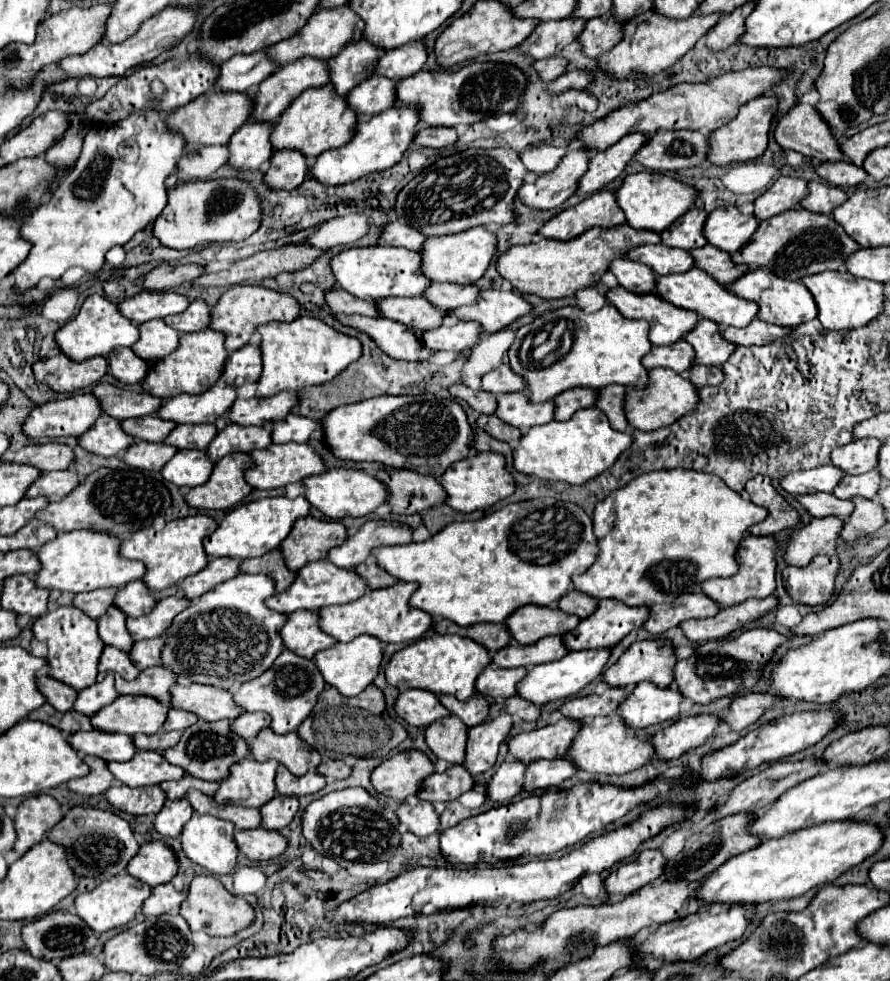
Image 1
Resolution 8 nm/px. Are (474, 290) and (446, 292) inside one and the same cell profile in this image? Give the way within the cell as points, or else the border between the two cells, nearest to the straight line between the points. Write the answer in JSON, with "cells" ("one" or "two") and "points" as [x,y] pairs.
{"cells":"one","points":[[452,293]]}

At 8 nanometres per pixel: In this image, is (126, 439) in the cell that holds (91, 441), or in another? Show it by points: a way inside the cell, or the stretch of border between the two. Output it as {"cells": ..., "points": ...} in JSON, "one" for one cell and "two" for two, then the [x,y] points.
{"cells":"one","points":[[102,435]]}

